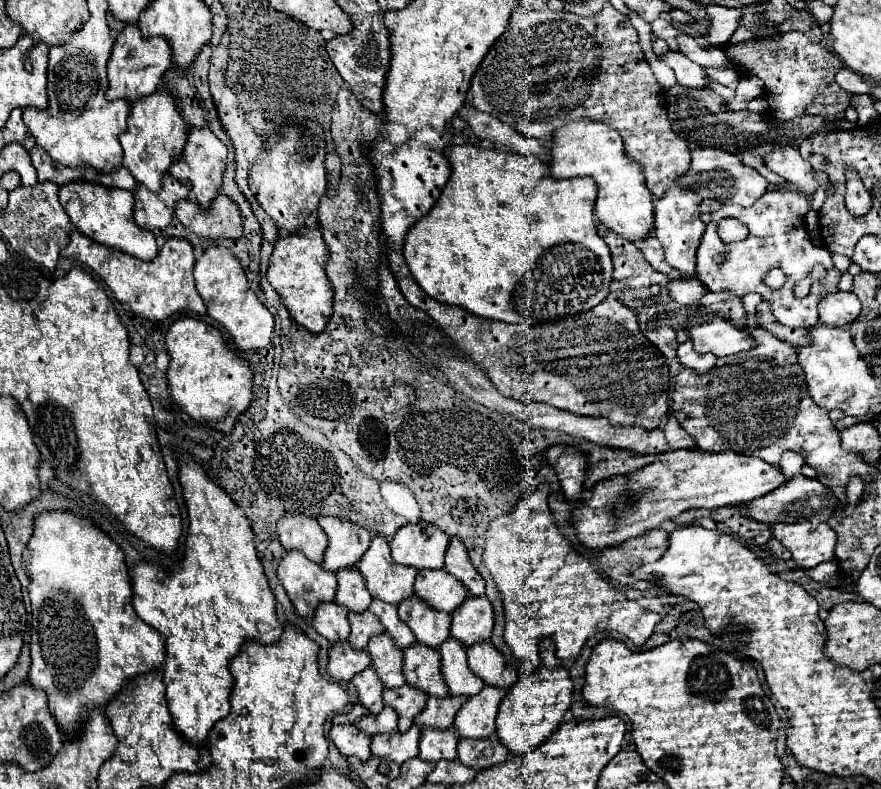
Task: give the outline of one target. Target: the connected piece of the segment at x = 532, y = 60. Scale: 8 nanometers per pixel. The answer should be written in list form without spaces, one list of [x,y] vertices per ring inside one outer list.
[[[610,3],[593,17],[577,17],[575,13],[551,13],[551,11],[519,11],[509,17],[509,29],[495,41],[477,73],[471,81],[471,105],[483,113],[497,117],[515,131],[531,139],[551,141],[555,127],[563,127],[571,121],[591,119],[609,123],[619,131],[627,147],[627,155],[637,159],[647,173],[649,191],[659,197],[673,181],[687,173],[691,163],[691,151],[687,143],[671,131],[667,119],[665,91],[655,81],[649,63],[643,57],[637,31],[625,15],[621,15]]]

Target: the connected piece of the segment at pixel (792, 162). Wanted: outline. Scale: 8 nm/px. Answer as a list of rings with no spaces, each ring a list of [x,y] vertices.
[[[789,145],[787,147],[777,147],[775,153],[765,157],[765,163],[771,171],[785,177],[789,183],[797,185],[799,191],[805,193],[805,195],[813,195],[819,189],[819,183],[813,175],[813,169],[811,169],[809,161],[805,161],[799,155],[799,151],[789,147]]]

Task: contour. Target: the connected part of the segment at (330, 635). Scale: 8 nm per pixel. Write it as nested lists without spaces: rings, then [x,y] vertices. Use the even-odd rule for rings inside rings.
[[[335,601],[321,603],[315,609],[313,627],[319,635],[327,637],[329,643],[347,641],[349,639],[349,623],[347,623],[347,609]]]

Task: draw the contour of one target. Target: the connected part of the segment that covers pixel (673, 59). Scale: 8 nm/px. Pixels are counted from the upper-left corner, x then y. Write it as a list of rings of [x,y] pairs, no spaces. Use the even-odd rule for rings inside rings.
[[[669,51],[661,57],[661,61],[675,71],[679,85],[689,87],[689,89],[705,89],[709,85],[707,71],[703,67],[699,67],[697,63],[693,63],[691,59],[687,59],[683,53]]]

